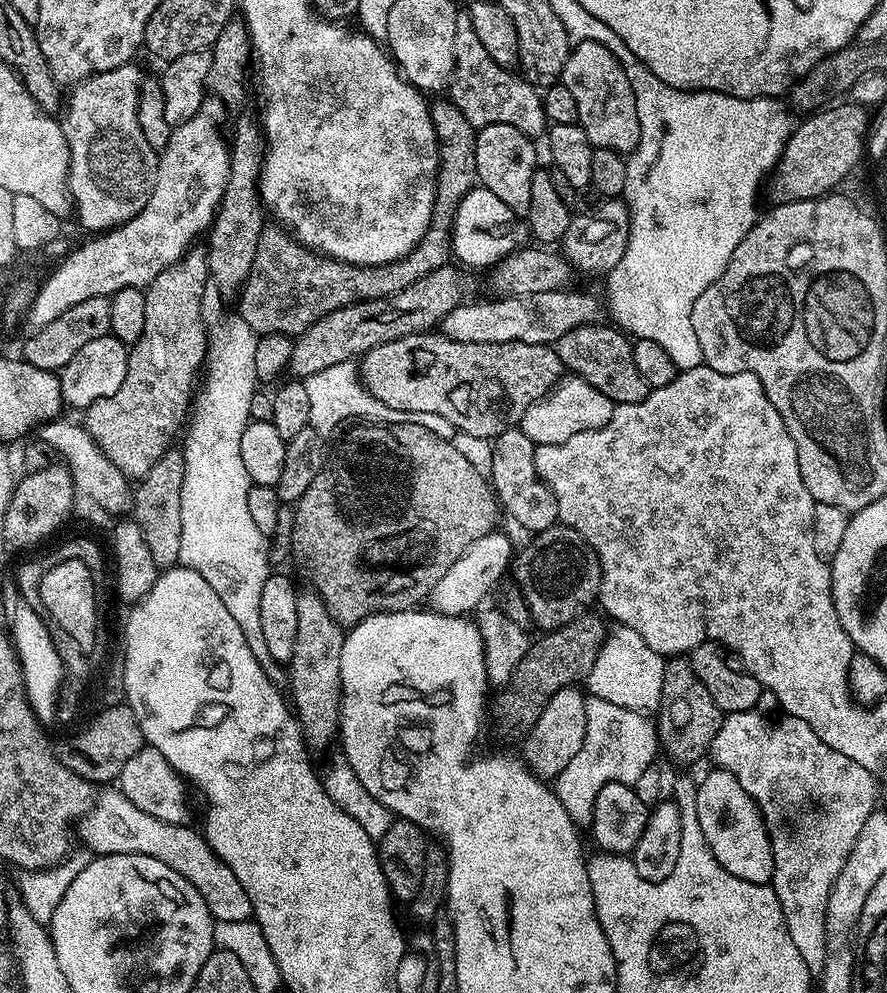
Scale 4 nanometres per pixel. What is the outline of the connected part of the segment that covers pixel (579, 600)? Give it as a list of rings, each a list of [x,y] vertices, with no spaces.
[[[553,526],[535,533],[529,540],[532,541],[521,552],[519,549],[514,560],[514,572],[516,568],[516,580],[524,595],[524,604],[540,630],[561,628],[576,617],[585,615],[591,609],[588,607],[597,603],[600,595],[600,559],[596,557],[594,549],[573,528],[567,526]]]

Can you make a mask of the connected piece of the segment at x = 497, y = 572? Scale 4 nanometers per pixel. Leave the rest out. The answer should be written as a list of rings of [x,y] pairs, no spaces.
[[[500,530],[490,531],[478,538],[478,542],[468,547],[462,558],[458,558],[458,562],[454,562],[454,566],[442,574],[438,586],[434,586],[430,597],[431,611],[442,616],[464,616],[472,611],[475,613],[485,603],[483,600],[491,594],[492,587],[499,582],[504,571],[507,568],[509,571],[514,560],[512,544],[513,541]]]

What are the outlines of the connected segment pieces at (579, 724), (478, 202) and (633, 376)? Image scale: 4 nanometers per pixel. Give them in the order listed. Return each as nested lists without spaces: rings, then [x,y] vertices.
[[[576,686],[558,690],[523,737],[522,759],[533,776],[540,777],[541,781],[555,781],[556,776],[562,774],[562,770],[566,770],[566,765],[574,759],[574,754],[582,750],[582,738],[586,738],[586,696],[580,690]]]
[[[473,190],[460,199],[460,207],[456,209],[450,220],[450,252],[453,257],[460,256],[464,264],[489,264],[495,266],[501,259],[508,255],[509,251],[517,247],[516,244],[516,220],[517,213],[506,206],[498,198],[498,194],[487,190]]]
[[[587,324],[558,338],[554,345],[558,358],[571,375],[602,390],[602,394],[606,394],[613,405],[642,402],[648,397],[650,389],[646,378],[638,374],[638,366],[634,366],[633,341],[619,327],[604,327],[600,324]]]

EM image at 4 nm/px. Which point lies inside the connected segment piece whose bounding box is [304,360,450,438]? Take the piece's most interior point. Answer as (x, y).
(337, 393)

